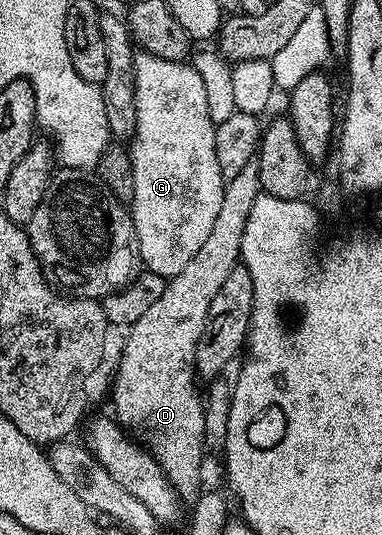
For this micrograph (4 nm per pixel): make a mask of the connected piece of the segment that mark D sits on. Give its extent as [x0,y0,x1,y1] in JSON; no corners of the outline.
[112,163,262,502]

